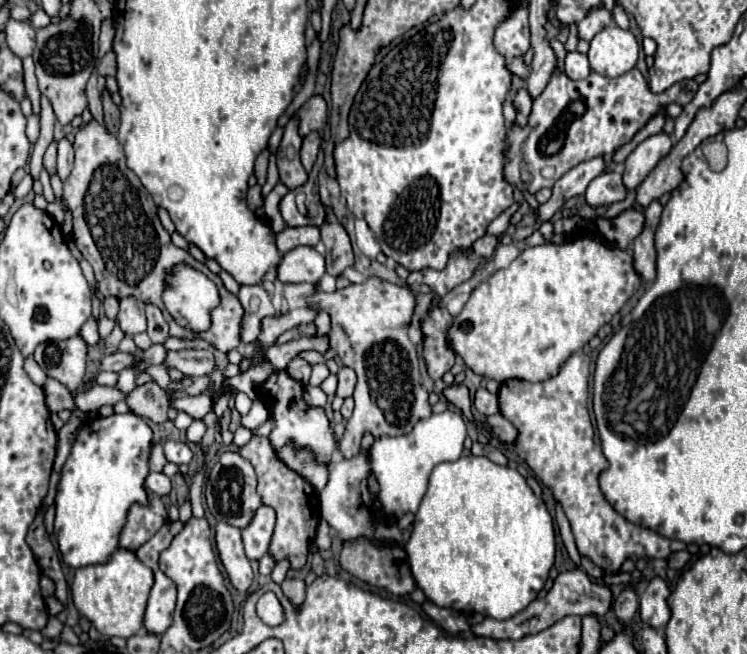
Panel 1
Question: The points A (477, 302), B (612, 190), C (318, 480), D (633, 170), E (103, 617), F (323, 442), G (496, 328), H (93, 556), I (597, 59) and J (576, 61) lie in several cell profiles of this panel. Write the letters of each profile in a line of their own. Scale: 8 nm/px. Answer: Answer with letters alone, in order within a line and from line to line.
A G
B
C
D
E
F
H
I
J

